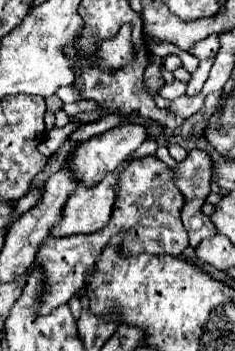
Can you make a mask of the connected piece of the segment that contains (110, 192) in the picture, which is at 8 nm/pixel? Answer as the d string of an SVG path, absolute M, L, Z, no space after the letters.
M117 173L105 175L95 187L77 185L73 195L65 201L61 221L51 227L51 235L91 233L99 231L109 223L113 201L117 195Z

